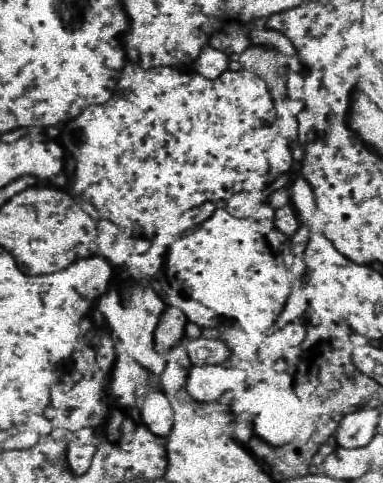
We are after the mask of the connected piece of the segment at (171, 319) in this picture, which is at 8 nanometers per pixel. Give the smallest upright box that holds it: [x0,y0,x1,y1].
[155,305,187,351]

